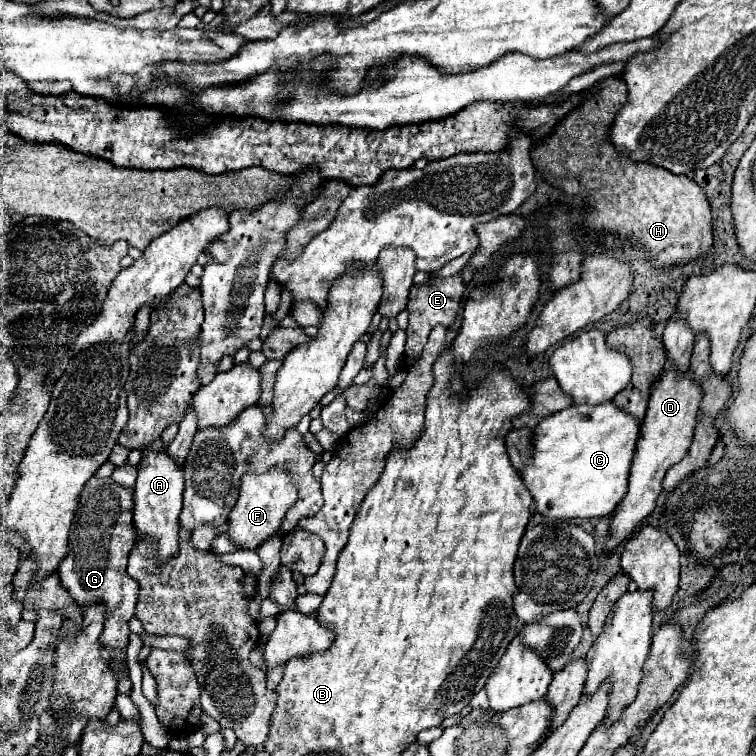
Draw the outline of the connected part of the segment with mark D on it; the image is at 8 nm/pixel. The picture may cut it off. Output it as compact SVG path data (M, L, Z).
M666 368L660 376L660 382L656 382L652 388L648 412L640 430L634 458L632 458L628 492L612 512L610 538L606 542L606 552L612 552L622 540L630 538L634 528L646 516L650 516L652 510L656 508L656 498L662 492L662 480L666 470L678 464L690 448L698 406L700 406L700 388L696 388L696 384L688 380L688 372L680 376L680 372L672 372L672 368Z

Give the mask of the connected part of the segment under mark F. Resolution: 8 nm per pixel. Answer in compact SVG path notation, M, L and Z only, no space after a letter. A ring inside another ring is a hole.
M270 468L264 476L244 476L240 484L240 496L228 518L228 536L240 550L256 550L280 528L284 514L296 502L296 486L284 468Z

